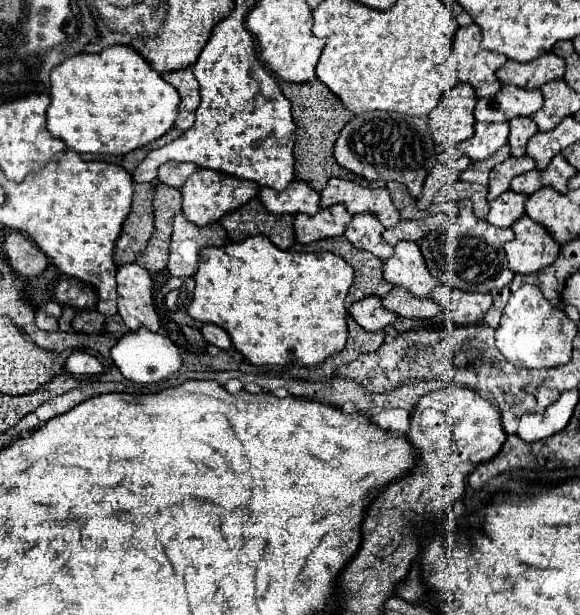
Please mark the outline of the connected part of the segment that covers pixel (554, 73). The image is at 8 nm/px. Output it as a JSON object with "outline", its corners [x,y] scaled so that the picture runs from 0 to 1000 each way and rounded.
{"outline":[[[945,85],[907,104],[876,98],[866,111],[855,114],[855,124],[866,137],[886,137],[897,143],[931,143],[948,130],[966,130],[972,124],[972,114],[972,98]]]}

